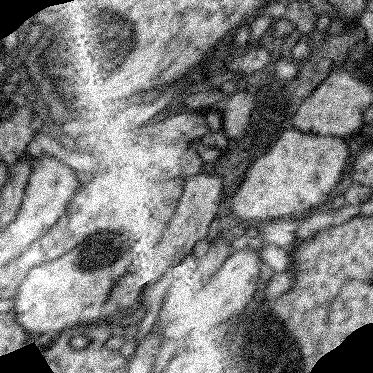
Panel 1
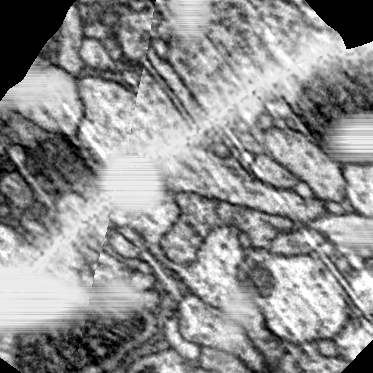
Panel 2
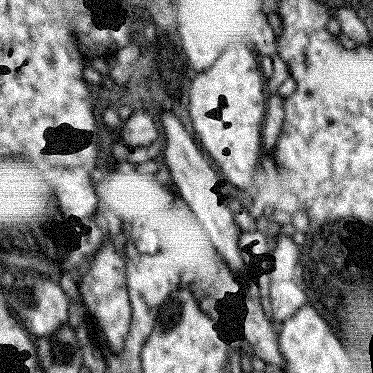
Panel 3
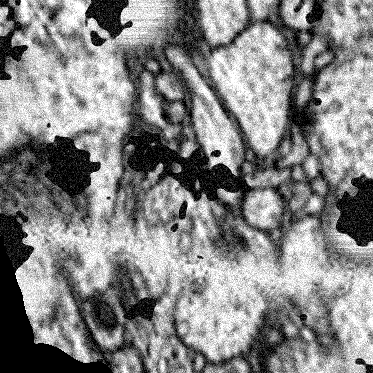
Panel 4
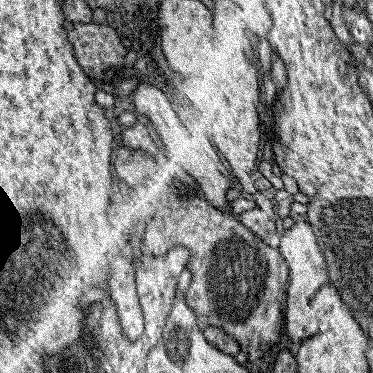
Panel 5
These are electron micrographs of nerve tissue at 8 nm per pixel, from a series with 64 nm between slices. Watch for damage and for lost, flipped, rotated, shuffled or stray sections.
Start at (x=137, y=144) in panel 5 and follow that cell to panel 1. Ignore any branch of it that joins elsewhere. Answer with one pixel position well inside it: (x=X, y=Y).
(x=236, y=110)

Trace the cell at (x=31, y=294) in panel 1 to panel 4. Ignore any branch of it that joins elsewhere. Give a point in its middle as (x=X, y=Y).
(x=214, y=311)

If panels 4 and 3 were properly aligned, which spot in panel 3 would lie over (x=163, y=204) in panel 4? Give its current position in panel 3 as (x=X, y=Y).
(x=153, y=237)

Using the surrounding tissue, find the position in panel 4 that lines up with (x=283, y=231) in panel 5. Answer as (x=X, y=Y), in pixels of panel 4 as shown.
(x=288, y=234)

